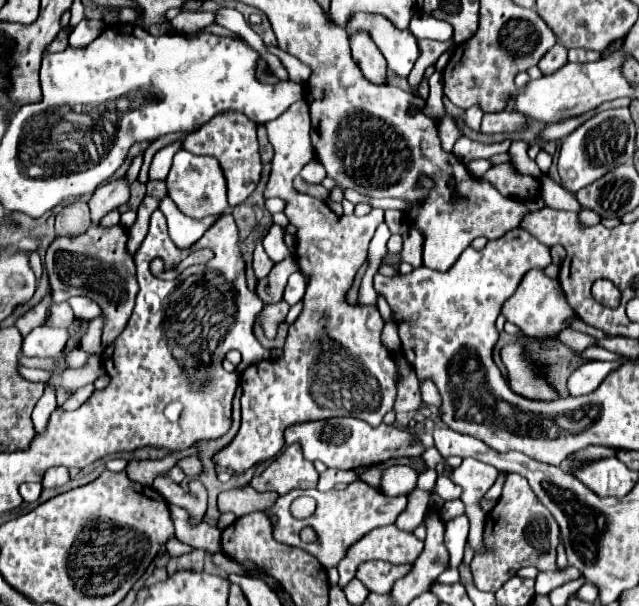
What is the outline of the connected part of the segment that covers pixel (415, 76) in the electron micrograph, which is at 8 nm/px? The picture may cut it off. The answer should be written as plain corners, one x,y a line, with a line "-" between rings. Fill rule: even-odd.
422,39
422,41
418,41
420,57
416,59
416,65
414,65
412,73
408,75
408,83
410,83
412,95
418,95
416,91
418,91
418,85
420,85
420,81
422,81
424,71
426,71
430,65
434,65
442,53
454,49
454,45
456,45
456,43
452,43
452,39
450,39
450,41
444,41
444,43
432,41
432,39

